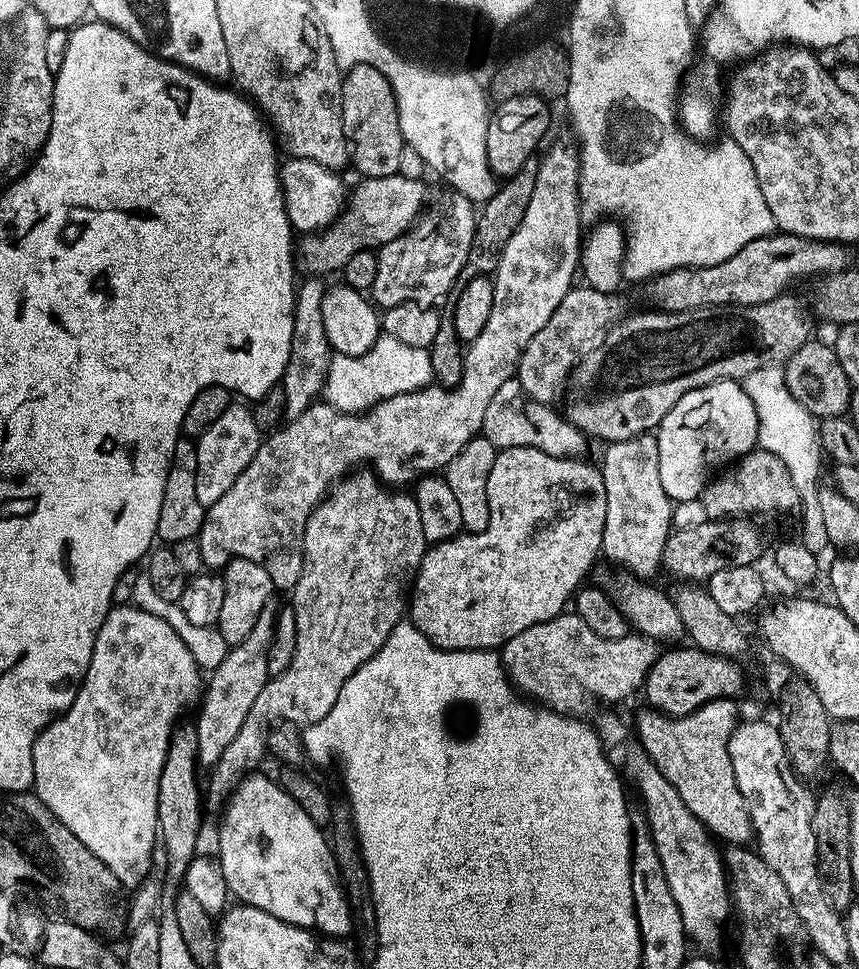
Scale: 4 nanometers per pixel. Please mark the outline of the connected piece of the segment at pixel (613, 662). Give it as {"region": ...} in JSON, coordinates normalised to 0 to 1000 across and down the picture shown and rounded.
{"region":[[[659,630],[645,639],[624,643],[601,654],[583,668],[582,678],[593,701],[609,717],[657,738],[682,739],[692,729],[692,720],[719,724],[733,719],[739,713],[746,713],[756,689],[767,674],[767,664],[759,658],[742,652],[732,652],[722,659],[702,658],[692,653],[675,635]]]}

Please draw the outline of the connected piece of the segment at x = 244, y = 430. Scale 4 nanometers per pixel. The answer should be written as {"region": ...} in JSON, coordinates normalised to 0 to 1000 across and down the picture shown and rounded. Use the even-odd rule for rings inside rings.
{"region":[[[271,415],[263,423],[258,423],[249,440],[244,440],[244,444],[240,444],[227,455],[231,469],[231,518],[240,522],[254,518],[254,514],[258,514],[258,510],[272,502],[277,489],[291,481],[305,457],[305,447],[296,436],[292,420],[278,416]]]}

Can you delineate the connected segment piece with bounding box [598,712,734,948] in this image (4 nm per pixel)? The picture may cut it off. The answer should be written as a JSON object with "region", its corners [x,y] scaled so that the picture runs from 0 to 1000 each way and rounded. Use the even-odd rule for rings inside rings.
{"region":[[[708,735],[696,746],[696,759],[708,783],[714,789],[726,792],[725,800],[736,801],[745,821],[750,825],[749,841],[754,847],[754,858],[766,877],[766,885],[771,890],[771,898],[775,898],[775,910],[780,910],[780,923],[785,923],[785,931],[789,931],[789,939],[794,943],[797,963],[804,973],[816,974],[820,978],[834,978],[838,974],[838,957],[853,944],[854,934],[850,920],[850,905],[845,899],[845,888],[834,876],[835,868],[820,850],[794,828],[789,815],[759,788],[737,752],[731,751],[716,739]]]}

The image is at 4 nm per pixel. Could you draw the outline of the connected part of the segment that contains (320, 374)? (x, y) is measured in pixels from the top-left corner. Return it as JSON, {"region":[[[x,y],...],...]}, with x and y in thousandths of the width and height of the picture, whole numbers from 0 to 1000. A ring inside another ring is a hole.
{"region":[[[359,287],[345,298],[345,323],[342,324],[342,345],[338,353],[338,369],[331,383],[328,399],[333,407],[333,426],[336,430],[350,429],[362,417],[369,416],[377,404],[382,389],[382,376],[386,373],[388,362],[380,349],[380,336],[375,330],[375,312],[380,300],[378,290]]]}

